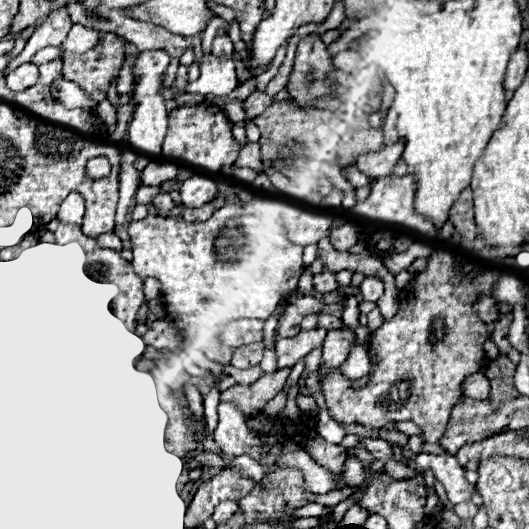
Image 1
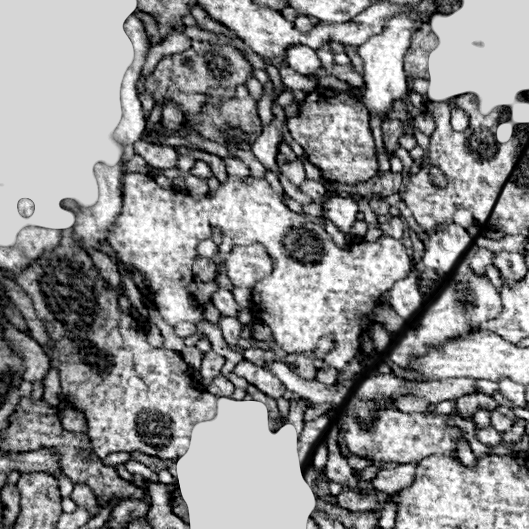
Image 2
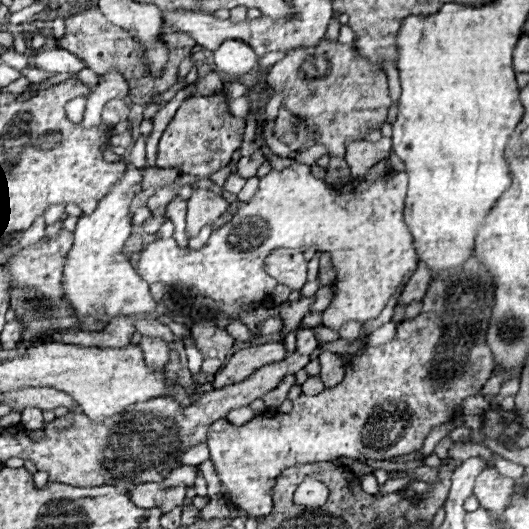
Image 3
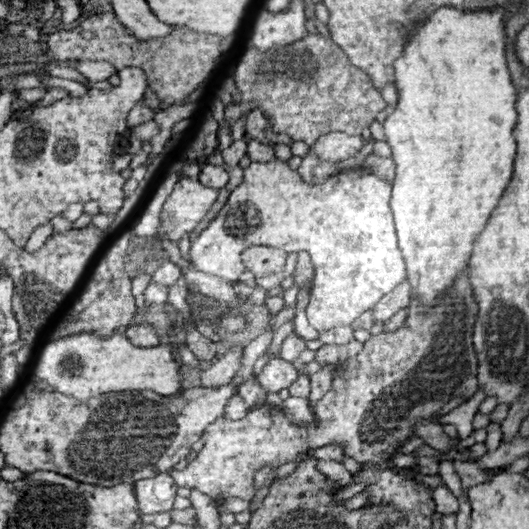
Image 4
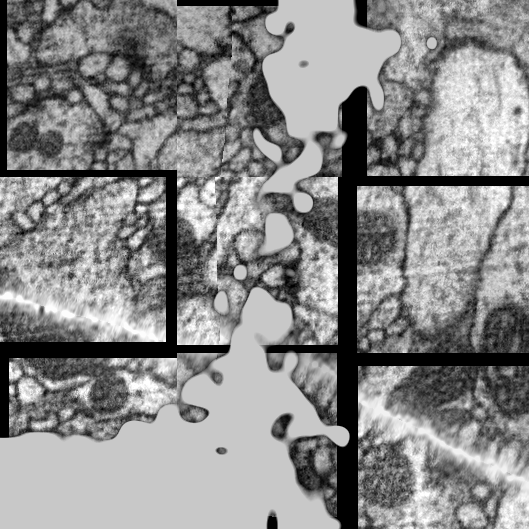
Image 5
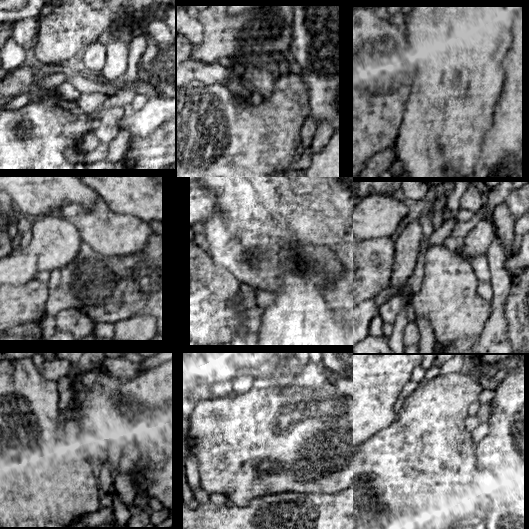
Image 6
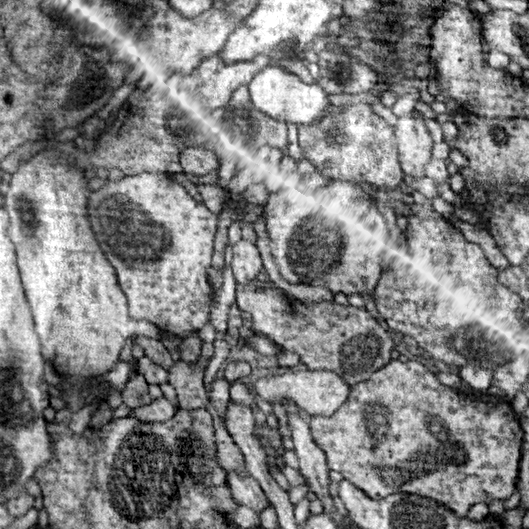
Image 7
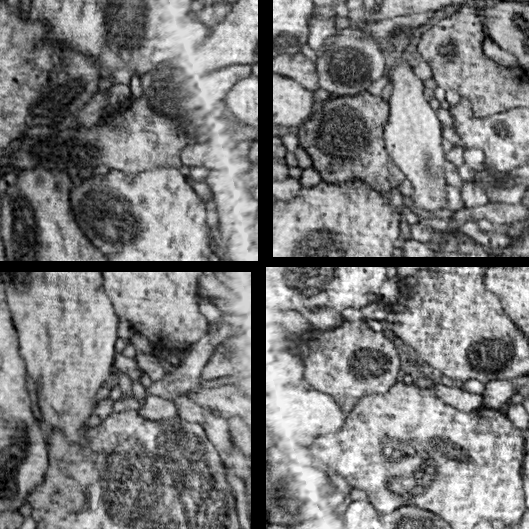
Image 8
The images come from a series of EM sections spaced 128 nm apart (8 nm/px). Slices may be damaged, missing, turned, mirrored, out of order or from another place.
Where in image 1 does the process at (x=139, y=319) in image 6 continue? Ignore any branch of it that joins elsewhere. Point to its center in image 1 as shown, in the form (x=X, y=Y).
(x=379, y=165)

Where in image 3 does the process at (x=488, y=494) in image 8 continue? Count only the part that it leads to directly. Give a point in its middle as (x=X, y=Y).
(x=144, y=444)

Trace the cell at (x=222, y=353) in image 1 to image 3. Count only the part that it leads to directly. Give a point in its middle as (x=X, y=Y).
(x=215, y=345)

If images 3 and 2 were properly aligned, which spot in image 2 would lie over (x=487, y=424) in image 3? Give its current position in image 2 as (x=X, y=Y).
(x=47, y=428)

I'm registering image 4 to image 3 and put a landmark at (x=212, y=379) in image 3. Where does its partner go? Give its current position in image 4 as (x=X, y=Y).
(x=199, y=371)

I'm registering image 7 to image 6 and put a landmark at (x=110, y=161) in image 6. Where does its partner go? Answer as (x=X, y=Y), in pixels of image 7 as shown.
(x=413, y=169)

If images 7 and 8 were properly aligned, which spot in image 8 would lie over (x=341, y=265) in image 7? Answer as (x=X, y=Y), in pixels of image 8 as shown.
(x=350, y=279)

